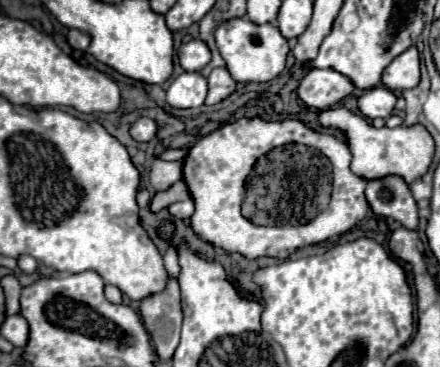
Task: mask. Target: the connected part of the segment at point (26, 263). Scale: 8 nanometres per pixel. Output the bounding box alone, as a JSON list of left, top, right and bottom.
[17,255,37,274]

